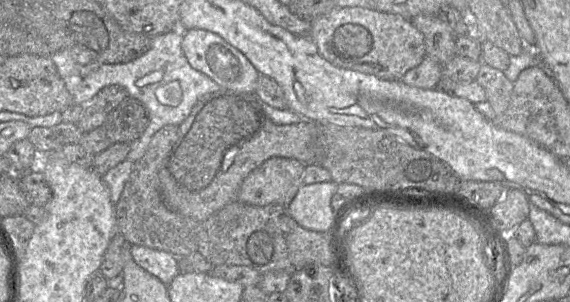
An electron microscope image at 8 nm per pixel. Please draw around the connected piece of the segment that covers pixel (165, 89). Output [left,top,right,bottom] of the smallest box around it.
[50,29,222,205]

